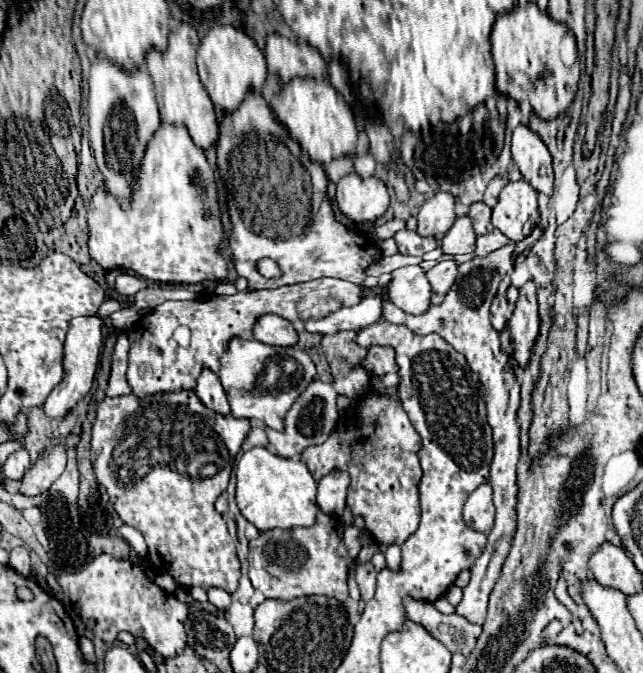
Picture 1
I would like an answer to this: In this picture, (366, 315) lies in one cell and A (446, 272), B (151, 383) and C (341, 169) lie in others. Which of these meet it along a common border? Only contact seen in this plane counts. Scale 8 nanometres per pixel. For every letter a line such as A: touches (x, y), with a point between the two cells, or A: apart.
A: apart
B: touches (333, 311)
C: apart

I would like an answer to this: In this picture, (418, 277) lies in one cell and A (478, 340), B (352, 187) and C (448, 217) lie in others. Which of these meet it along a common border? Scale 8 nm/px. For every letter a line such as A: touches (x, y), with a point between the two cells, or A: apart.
A: touches (404, 310)
B: apart
C: apart

